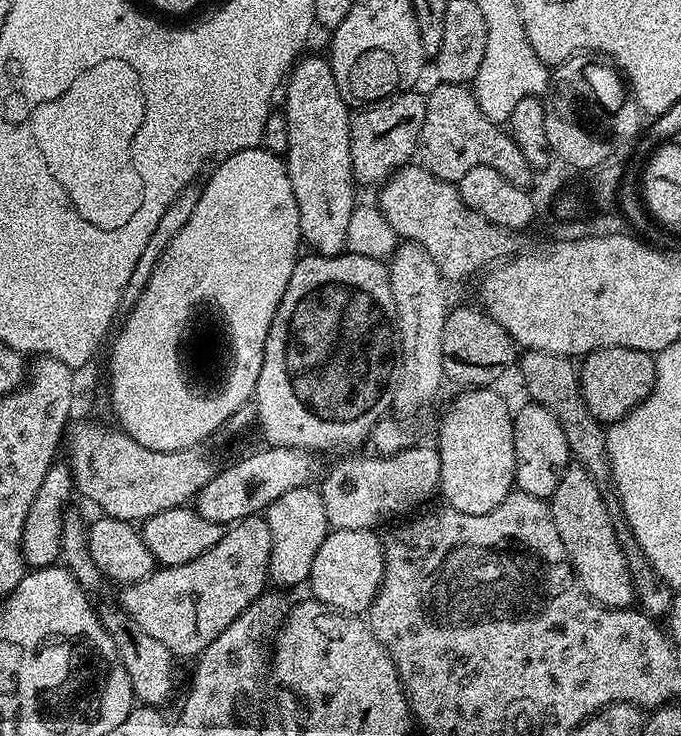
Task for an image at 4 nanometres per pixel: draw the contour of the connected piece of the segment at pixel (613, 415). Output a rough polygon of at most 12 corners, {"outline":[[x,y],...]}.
{"outline":[[598,348],[578,368],[590,414],[605,426],[651,394],[653,353]]}

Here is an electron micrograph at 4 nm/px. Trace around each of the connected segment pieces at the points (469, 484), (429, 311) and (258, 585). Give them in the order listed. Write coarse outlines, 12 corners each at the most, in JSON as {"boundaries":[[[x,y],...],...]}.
{"boundaries":[[[488,386],[440,420],[440,492],[490,514],[514,491],[514,412]],[[401,243],[388,273],[400,327],[391,411],[409,418],[446,384],[444,275]],[[270,526],[119,589],[119,607],[195,658],[270,584]]]}

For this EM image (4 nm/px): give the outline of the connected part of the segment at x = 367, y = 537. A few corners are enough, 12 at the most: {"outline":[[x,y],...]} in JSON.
{"outline":[[332,530],[314,554],[311,595],[367,613],[384,577],[372,530]]}

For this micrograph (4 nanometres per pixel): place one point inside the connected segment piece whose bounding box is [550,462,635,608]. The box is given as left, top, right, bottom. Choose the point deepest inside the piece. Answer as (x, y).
(580, 512)

